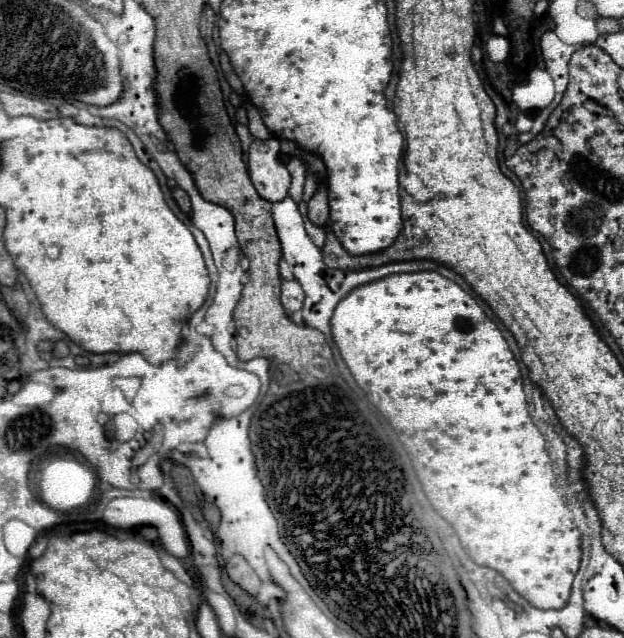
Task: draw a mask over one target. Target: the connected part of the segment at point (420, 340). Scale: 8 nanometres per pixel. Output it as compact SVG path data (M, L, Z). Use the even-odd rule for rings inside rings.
M401 273L401 275L389 275L379 281L355 287L337 307L331 319L331 331L333 339L341 351L343 361L347 363L349 371L353 373L357 385L365 391L367 399L383 413L383 417L391 423L391 427L397 431L399 441L403 443L405 451L409 453L409 459L413 463L413 469L423 485L423 491L433 505L433 509L453 525L455 533L461 539L461 545L465 553L483 567L495 569L501 573L513 589L525 597L533 607L539 609L561 609L565 607L571 591L573 577L579 569L581 561L581 547L579 547L579 531L573 525L573 515L569 513L567 505L563 503L563 495L557 491L557 481L553 481L553 467L551 459L545 451L545 439L535 427L529 411L527 401L523 393L523 381L519 373L519 365L509 351L507 341L503 339L497 325L483 313L483 309L477 305L477 301L465 293L457 283L441 277L439 273Z

